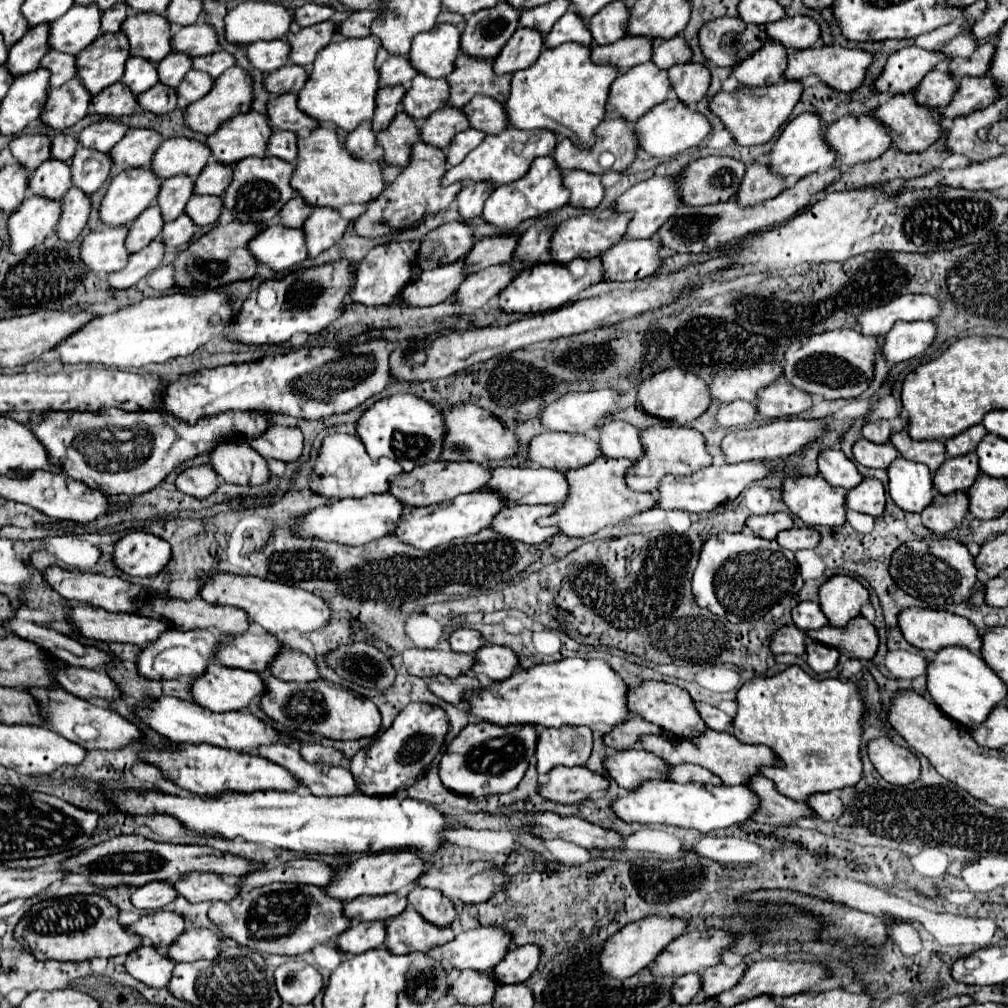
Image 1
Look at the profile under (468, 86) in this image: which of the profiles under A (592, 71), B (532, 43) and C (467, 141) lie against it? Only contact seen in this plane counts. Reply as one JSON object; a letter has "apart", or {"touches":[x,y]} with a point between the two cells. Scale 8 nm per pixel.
{"A":{"touches":[509,89]},"B":{"touches":[496,73]},"C":"apart"}

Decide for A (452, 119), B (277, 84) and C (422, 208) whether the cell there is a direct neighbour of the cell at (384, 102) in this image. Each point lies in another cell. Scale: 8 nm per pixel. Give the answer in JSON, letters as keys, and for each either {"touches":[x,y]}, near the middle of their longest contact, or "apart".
{"A":"apart","B":"apart","C":"apart"}

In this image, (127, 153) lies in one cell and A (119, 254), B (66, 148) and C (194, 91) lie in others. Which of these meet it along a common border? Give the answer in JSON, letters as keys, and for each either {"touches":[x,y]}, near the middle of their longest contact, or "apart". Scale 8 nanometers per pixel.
{"A":"apart","B":"apart","C":"apart"}

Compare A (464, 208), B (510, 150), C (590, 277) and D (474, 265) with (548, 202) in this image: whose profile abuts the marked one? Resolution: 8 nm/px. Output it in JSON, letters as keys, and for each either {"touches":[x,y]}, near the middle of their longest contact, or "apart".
{"A":{"touches":[485,200]},"B":{"touches":[525,174]},"C":"apart","D":{"touches":[505,234]}}

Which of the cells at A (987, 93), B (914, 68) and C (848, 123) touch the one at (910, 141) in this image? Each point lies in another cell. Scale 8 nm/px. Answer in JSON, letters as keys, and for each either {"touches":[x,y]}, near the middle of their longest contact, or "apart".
{"A":{"touches":[938,116]},"B":{"touches":[902,93]},"C":{"touches":[883,127]}}

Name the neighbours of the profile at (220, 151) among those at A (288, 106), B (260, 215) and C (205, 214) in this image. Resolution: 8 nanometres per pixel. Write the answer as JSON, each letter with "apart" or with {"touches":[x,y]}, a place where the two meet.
{"A":{"touches":[268,122]},"B":{"touches":[248,157]},"C":"apart"}

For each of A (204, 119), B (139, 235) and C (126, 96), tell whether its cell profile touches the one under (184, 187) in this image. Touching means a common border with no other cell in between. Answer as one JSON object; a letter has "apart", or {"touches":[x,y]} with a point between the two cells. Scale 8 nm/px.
{"A":"apart","B":{"touches":[160,212]},"C":"apart"}

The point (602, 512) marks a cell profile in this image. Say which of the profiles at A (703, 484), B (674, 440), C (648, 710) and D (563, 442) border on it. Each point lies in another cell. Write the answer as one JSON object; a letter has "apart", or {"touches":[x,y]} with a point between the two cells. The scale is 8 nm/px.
{"A":{"touches":[656,499]},"B":{"touches":[630,487]},"C":"apart","D":{"touches":[583,466]}}

